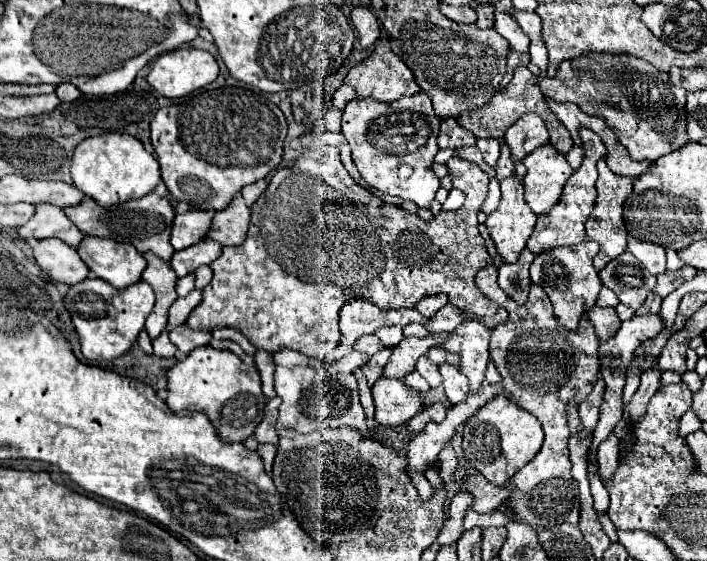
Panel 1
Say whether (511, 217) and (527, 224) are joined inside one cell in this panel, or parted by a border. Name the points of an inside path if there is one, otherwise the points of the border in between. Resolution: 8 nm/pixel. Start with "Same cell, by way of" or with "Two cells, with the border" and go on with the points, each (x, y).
Same cell, by way of (519, 222)

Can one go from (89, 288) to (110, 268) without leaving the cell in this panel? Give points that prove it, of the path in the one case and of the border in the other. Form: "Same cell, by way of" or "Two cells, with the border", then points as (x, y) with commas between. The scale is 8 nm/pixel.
Two cells, with the border (92, 276), (99, 277), (110, 283), (112, 287), (121, 290), (127, 289), (130, 285), (134, 285), (134, 283), (138, 283), (141, 280)

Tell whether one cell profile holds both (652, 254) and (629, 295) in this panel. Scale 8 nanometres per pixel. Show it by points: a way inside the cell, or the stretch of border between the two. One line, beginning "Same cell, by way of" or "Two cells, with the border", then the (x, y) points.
Two cells, with the border (627, 250), (634, 257), (637, 257), (639, 262), (642, 262), (643, 266), (646, 266), (646, 269), (652, 275), (656, 276)

